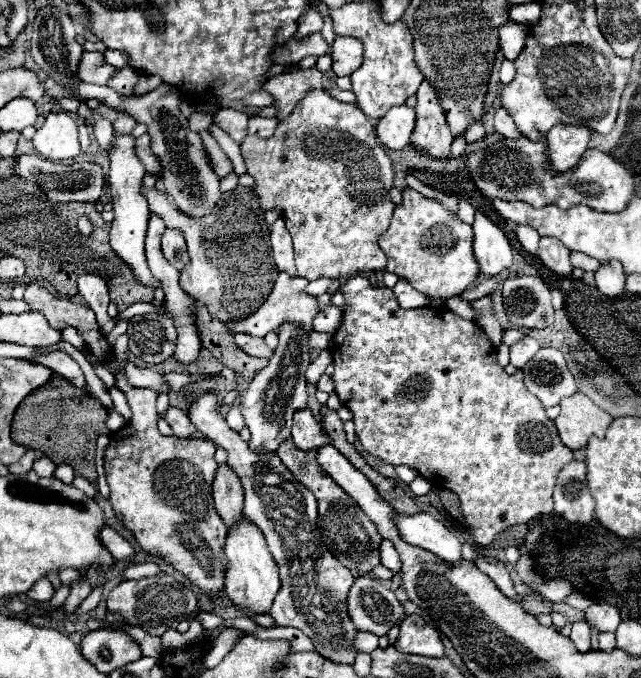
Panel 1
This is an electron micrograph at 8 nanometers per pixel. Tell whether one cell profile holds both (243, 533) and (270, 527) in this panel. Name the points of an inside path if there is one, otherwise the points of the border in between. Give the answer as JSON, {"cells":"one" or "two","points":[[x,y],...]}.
{"cells":"two","points":[[244,518],[247,518],[252,526],[257,526],[261,530],[264,542],[266,542],[268,550],[271,552],[272,558],[278,567],[280,581]]}

